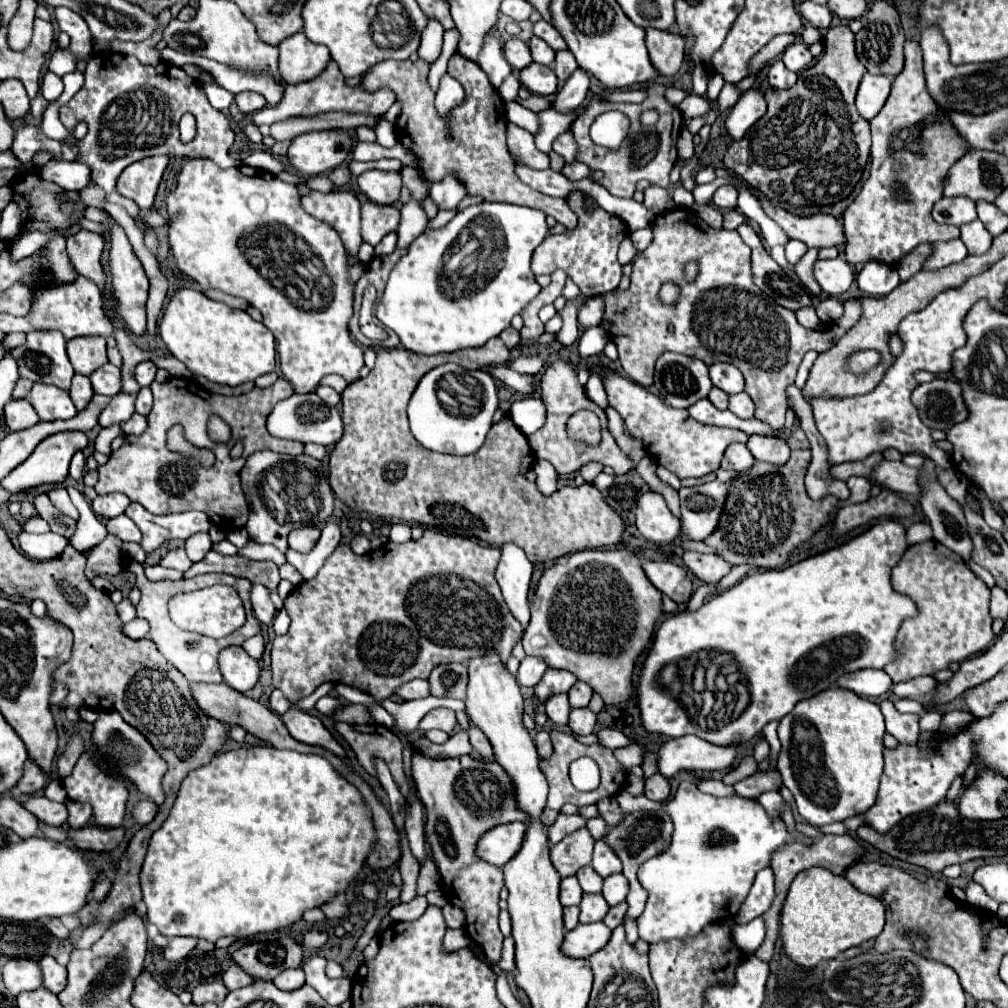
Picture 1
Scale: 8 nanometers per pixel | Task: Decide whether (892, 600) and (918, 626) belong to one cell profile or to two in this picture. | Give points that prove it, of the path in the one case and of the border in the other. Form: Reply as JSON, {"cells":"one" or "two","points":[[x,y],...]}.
{"cells":"two","points":[[898,634],[905,619],[916,617],[919,614],[919,608],[909,595],[897,591],[891,581]]}

